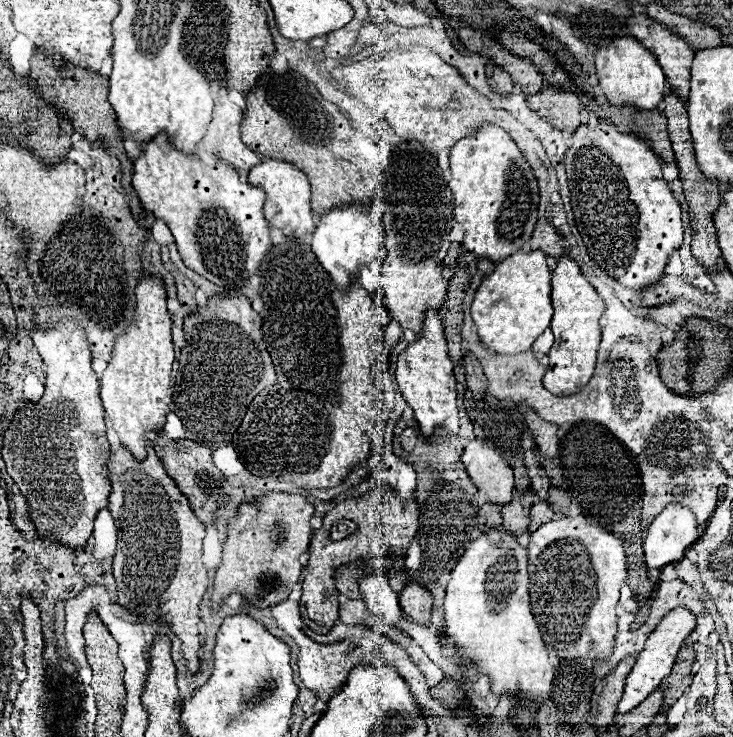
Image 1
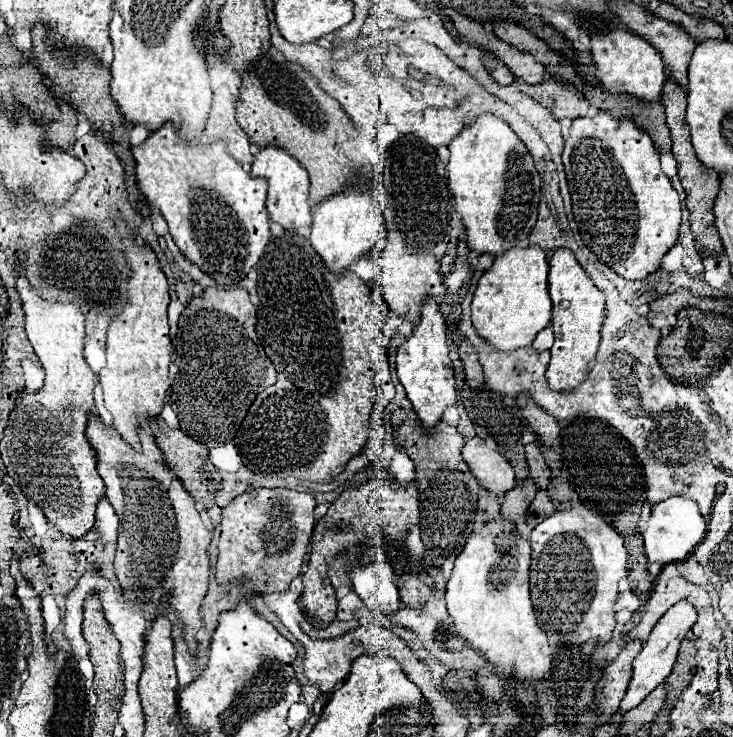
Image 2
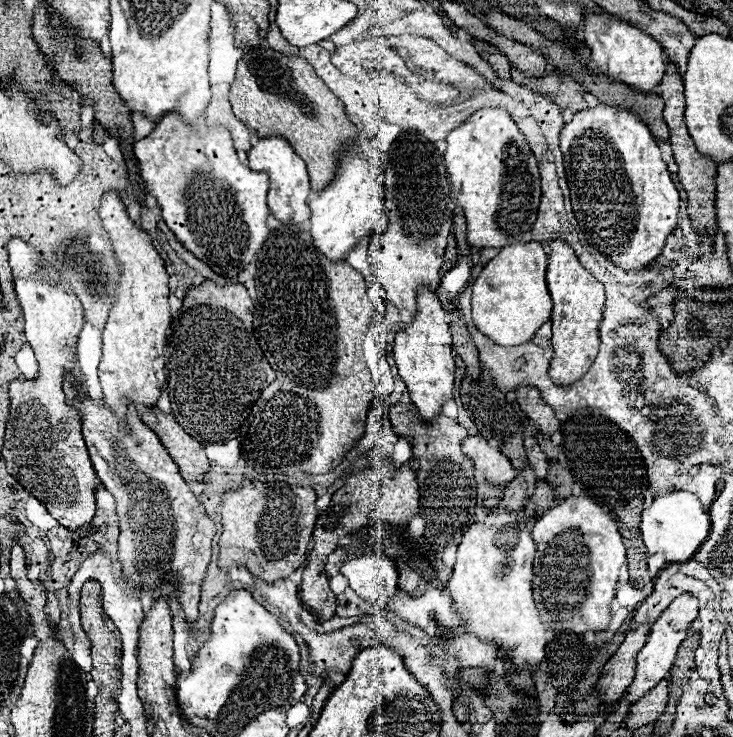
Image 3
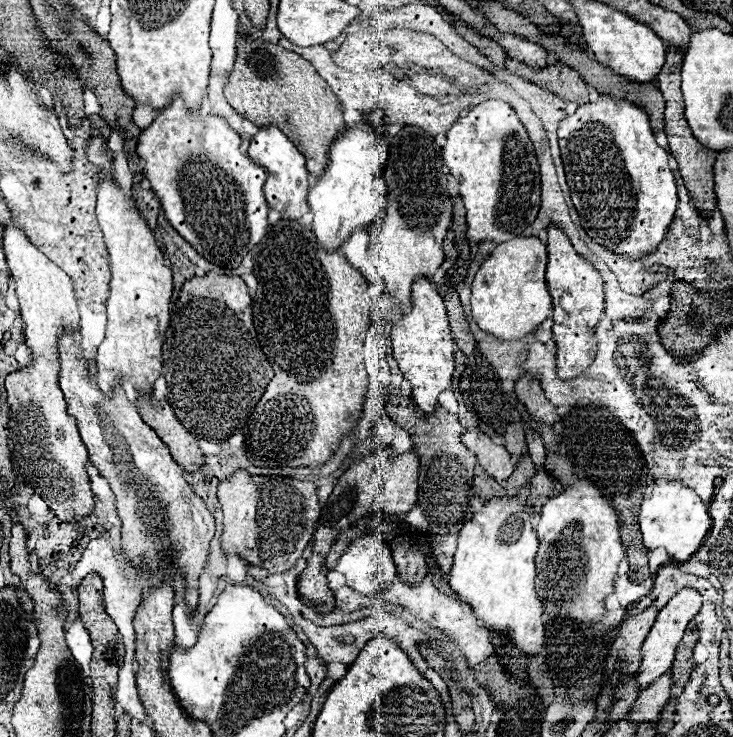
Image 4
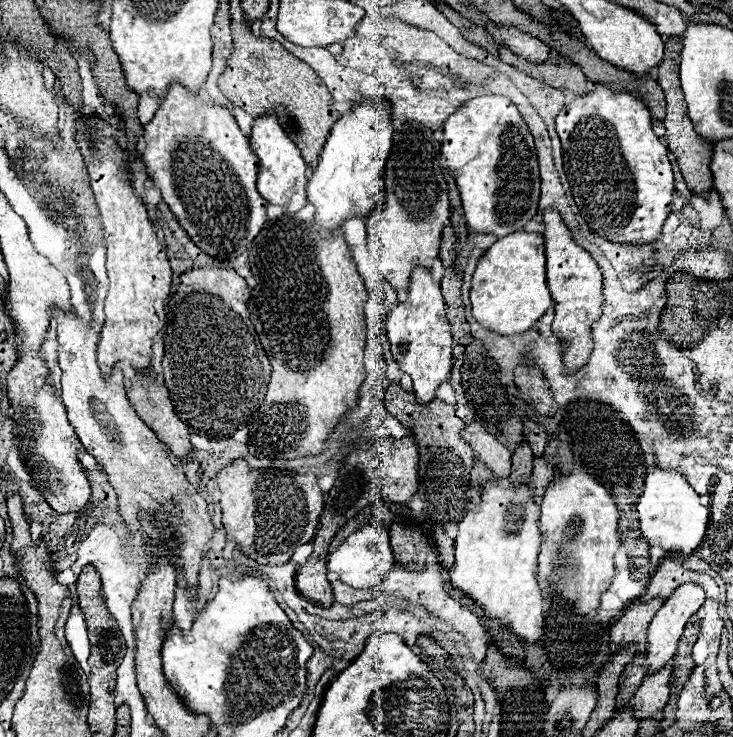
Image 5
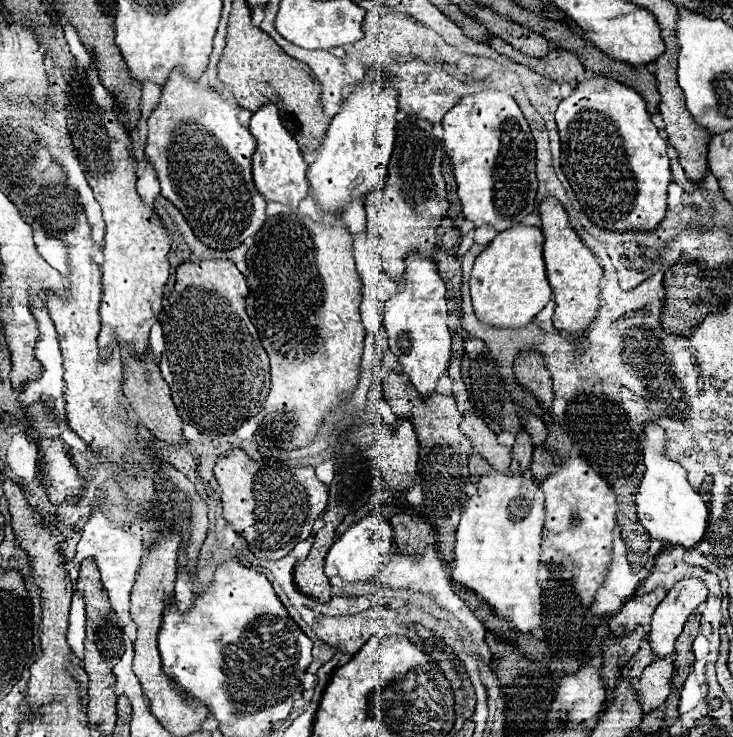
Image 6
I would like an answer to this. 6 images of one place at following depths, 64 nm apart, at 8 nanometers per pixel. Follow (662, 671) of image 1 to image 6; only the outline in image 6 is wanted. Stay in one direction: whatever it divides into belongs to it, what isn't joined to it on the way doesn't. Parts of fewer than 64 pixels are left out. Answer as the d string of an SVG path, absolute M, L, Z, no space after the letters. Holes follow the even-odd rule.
M700 578L678 580L668 590L668 594L658 604L652 616L652 630L648 642L652 646L654 658L674 652L674 642L682 634L682 626L686 618L694 612L698 604L706 600L706 596L708 590Z

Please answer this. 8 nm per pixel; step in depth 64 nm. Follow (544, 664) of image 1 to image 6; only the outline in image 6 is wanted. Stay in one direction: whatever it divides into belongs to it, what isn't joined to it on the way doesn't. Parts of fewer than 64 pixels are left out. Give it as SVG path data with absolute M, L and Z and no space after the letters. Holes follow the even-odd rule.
M492 470L480 476L478 492L466 502L456 530L454 580L474 590L500 616L510 620L514 628L526 634L542 622L542 600L536 574L544 518L542 492L530 476L500 474Z

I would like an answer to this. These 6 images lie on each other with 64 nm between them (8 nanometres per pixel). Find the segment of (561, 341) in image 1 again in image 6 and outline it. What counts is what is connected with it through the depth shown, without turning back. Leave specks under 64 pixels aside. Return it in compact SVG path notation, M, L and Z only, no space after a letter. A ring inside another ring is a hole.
M546 198L540 202L542 216L542 232L544 232L544 262L548 280L554 292L556 310L554 310L554 328L574 334L580 332L598 312L600 308L600 280L602 266L590 248L580 240L576 230L568 222L568 214L564 206L556 198Z

